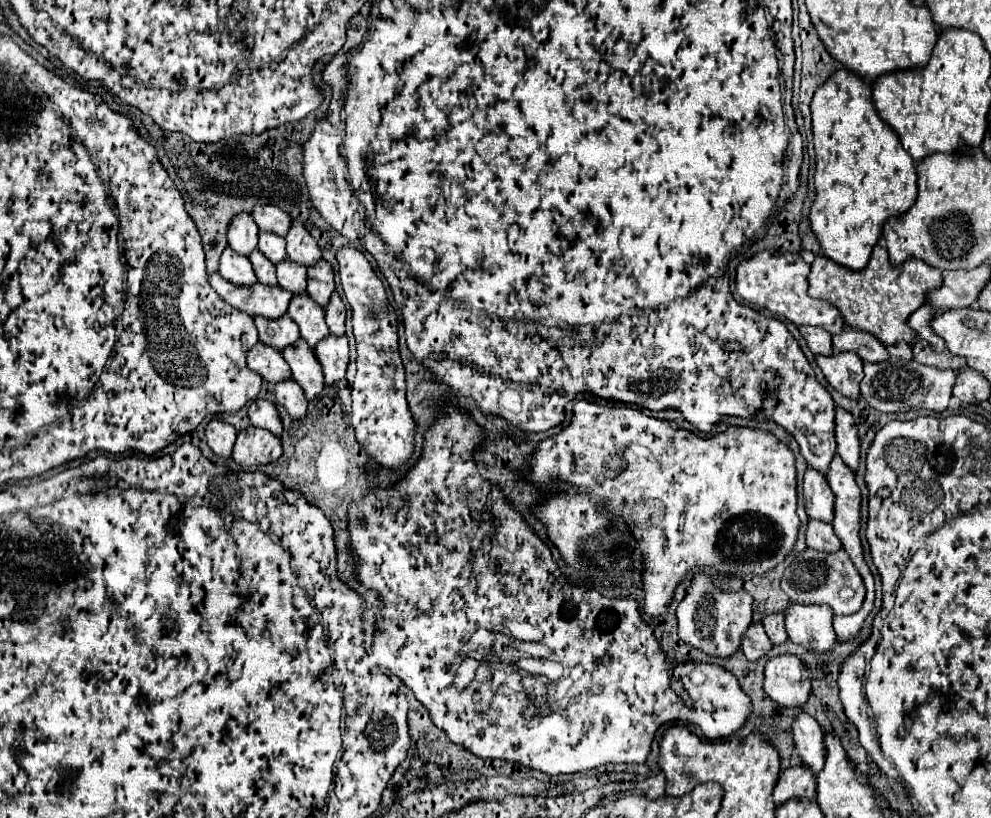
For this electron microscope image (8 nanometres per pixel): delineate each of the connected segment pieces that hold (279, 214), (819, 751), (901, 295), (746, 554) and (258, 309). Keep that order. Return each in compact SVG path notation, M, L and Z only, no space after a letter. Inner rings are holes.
M270 204L254 206L252 218L260 230L268 230L278 236L286 236L286 232L290 230L290 222L292 222L292 218L284 210L280 210L278 206L270 206Z
M798 712L794 716L792 736L794 736L794 746L798 748L798 752L802 756L802 762L814 774L818 774L824 766L824 756L826 756L822 726L810 714Z
M874 246L872 258L862 272L848 270L830 258L818 256L812 262L808 282L810 296L834 304L848 326L876 336L884 346L890 348L896 346L896 342L914 344L916 334L908 326L908 318L914 310L926 304L926 298L934 288L942 286L942 272L926 266L926 262L916 258L910 258L902 266L890 266L886 248Z
M590 400L576 402L570 426L560 434L540 442L532 456L532 468L528 474L528 480L538 484L546 484L550 478L560 478L568 486L576 486L576 490L570 490L568 494L546 496L544 502L534 508L534 514L546 524L548 536L570 566L582 568L578 564L582 556L578 544L582 538L602 536L610 516L622 516L634 532L634 538L640 542L644 556L644 612L648 616L658 616L666 612L668 604L672 602L674 588L692 568L714 568L722 574L762 574L780 564L790 554L800 526L796 514L794 454L772 434L752 428L728 428L714 438L698 438L692 432L670 428L670 424L664 420L648 418L634 408L602 406L602 410L606 410L602 414L592 412L592 406L598 404ZM652 464L656 468L652 478L652 502L654 508L658 508L654 512L658 514L658 522L654 522L652 510L648 512L648 470L652 474Z
M218 272L210 276L210 286L234 308L240 308L248 312L250 316L264 316L264 318L278 318L288 310L290 290L282 290L276 286L236 286L232 282L226 282Z

